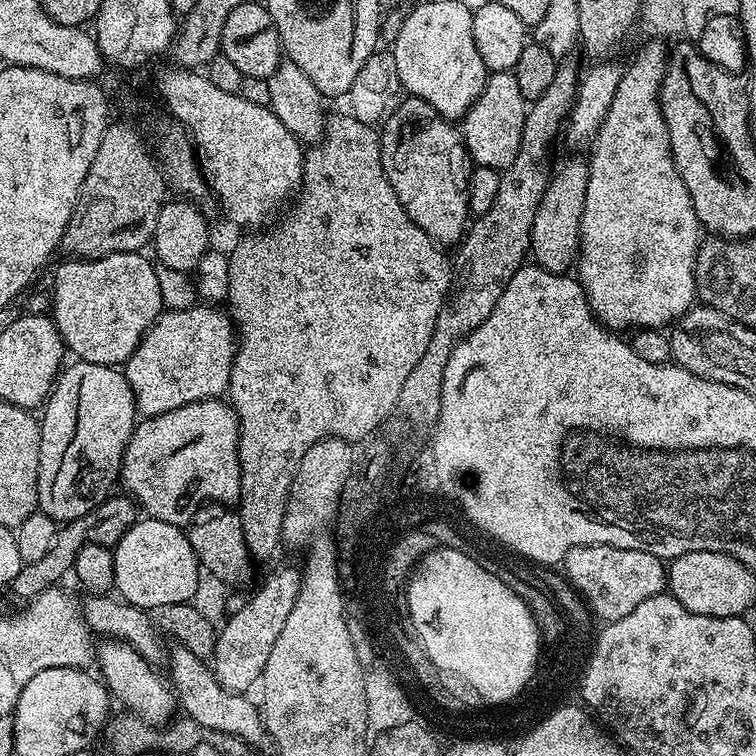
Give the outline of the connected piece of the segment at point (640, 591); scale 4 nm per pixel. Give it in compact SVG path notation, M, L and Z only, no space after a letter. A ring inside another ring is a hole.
M587 544L571 548L564 555L562 572L569 584L583 597L591 615L600 622L611 622L618 618L626 618L630 610L635 610L640 603L646 602L646 598L654 598L659 592L665 591L668 582L668 569L665 561L654 554L646 554L646 550L626 550L618 546L606 546L605 544Z

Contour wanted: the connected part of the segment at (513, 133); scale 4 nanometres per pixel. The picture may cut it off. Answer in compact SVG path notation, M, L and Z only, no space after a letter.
M515 71L493 72L489 75L482 94L478 94L474 106L470 106L462 121L462 139L468 147L468 155L473 165L497 170L512 165L522 142L522 130L528 109L529 105L522 90L518 90Z

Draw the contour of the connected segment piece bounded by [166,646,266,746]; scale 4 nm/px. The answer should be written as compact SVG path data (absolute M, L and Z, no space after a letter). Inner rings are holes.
M172 646L166 652L168 664L167 679L175 695L179 711L189 716L195 724L206 726L210 730L222 730L231 736L238 736L241 740L253 746L260 746L266 740L264 717L261 709L256 708L247 699L247 695L231 692L223 688L216 681L213 669L205 661L200 660L190 650L179 646Z

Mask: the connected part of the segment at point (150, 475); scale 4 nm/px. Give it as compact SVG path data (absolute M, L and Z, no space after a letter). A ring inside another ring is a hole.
M223 399L215 400L199 400L198 402L190 402L190 406L178 406L178 410L170 410L166 414L158 414L157 416L149 416L141 419L137 423L136 428L132 431L130 442L124 451L124 457L120 463L119 483L124 483L123 491L136 501L137 505L142 509L145 517L153 520L161 520L162 522L170 522L171 524L179 524L187 526L197 519L199 510L203 504L216 503L216 506L232 506L240 499L240 455L238 454L238 442L240 441L240 423L236 421L236 412L231 403L225 402Z

